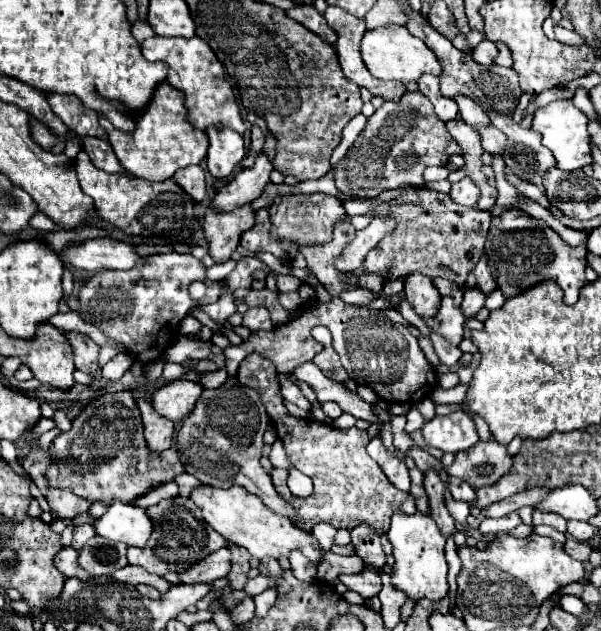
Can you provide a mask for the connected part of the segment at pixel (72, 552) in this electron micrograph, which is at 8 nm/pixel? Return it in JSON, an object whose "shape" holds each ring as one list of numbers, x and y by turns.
{"shape":[[72,547,62,549,56,557,54,557,54,565,56,569,64,575,64,577,76,577,76,579,88,579,90,575,86,575,86,571,82,571,76,563,78,559,78,551]]}

